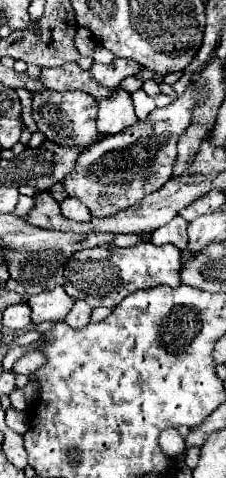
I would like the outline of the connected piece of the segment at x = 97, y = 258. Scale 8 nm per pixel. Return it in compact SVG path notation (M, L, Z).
M149 241L139 243L135 247L93 247L75 253L65 263L65 283L63 289L73 299L83 299L91 307L115 307L129 293L139 289L149 289L157 285L181 285L181 250L173 245L153 245Z

